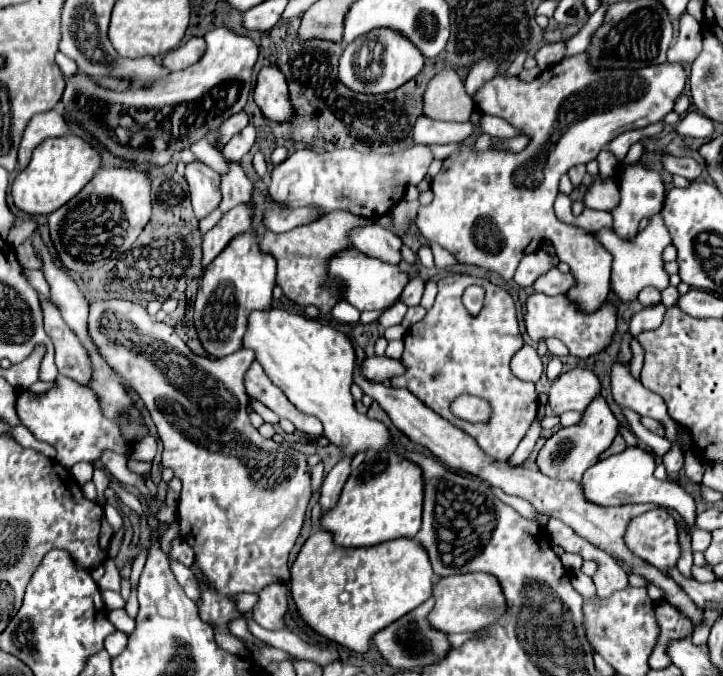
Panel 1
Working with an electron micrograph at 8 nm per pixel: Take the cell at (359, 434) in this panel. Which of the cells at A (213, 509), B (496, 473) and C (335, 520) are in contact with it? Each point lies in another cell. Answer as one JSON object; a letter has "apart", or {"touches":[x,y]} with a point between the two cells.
{"A":{"touches":[251,350]},"B":{"touches":[354,359]},"C":{"touches":[339,495]}}

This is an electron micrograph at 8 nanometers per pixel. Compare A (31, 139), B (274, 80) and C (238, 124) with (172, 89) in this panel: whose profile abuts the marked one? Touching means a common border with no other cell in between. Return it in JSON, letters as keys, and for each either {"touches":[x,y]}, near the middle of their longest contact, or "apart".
{"A":{"touches":[65,115]},"B":{"touches":[254,84]},"C":{"touches":[229,117]}}

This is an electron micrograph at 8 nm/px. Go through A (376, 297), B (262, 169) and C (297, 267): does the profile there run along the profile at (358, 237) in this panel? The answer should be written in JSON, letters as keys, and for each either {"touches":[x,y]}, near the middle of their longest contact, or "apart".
{"A":{"touches":[374,256]},"B":"apart","C":{"touches":[354,228]}}

